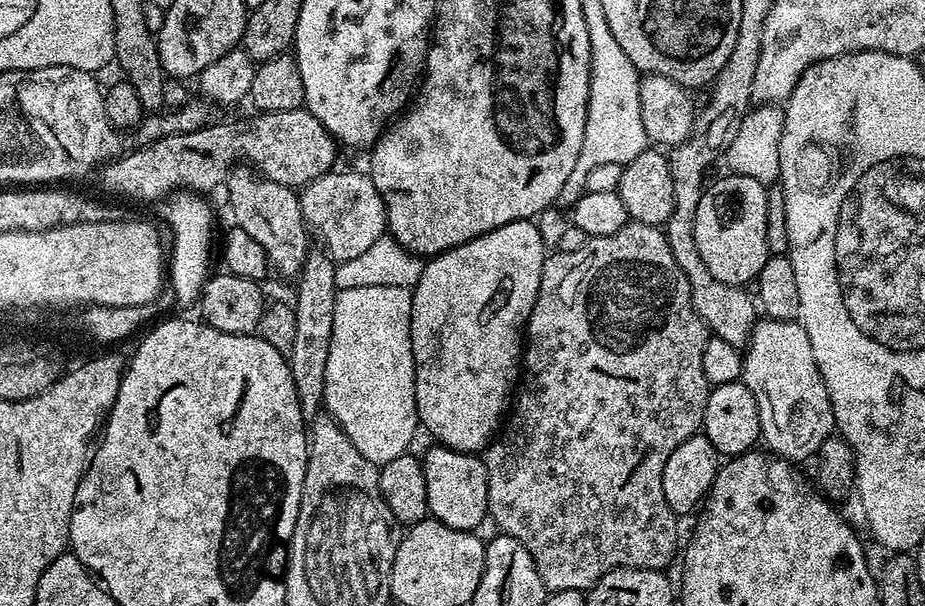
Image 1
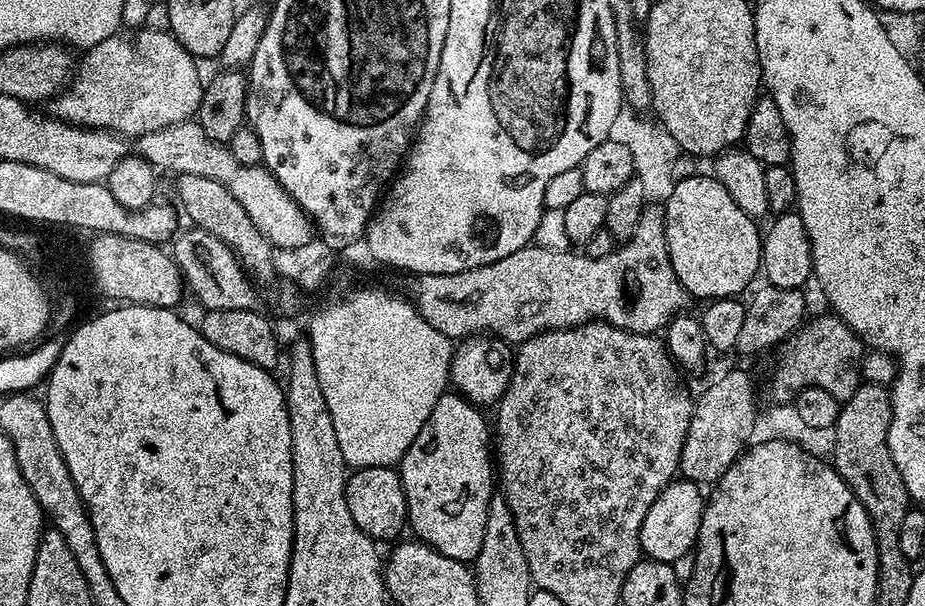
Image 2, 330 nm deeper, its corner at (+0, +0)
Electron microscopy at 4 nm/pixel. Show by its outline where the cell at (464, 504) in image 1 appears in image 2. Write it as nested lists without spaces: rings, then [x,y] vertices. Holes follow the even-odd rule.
[[[445,391],[398,465],[410,528],[423,543],[446,554],[446,558],[465,562],[474,562],[482,550],[488,504],[494,495],[490,424],[480,412],[477,405],[455,391]]]

